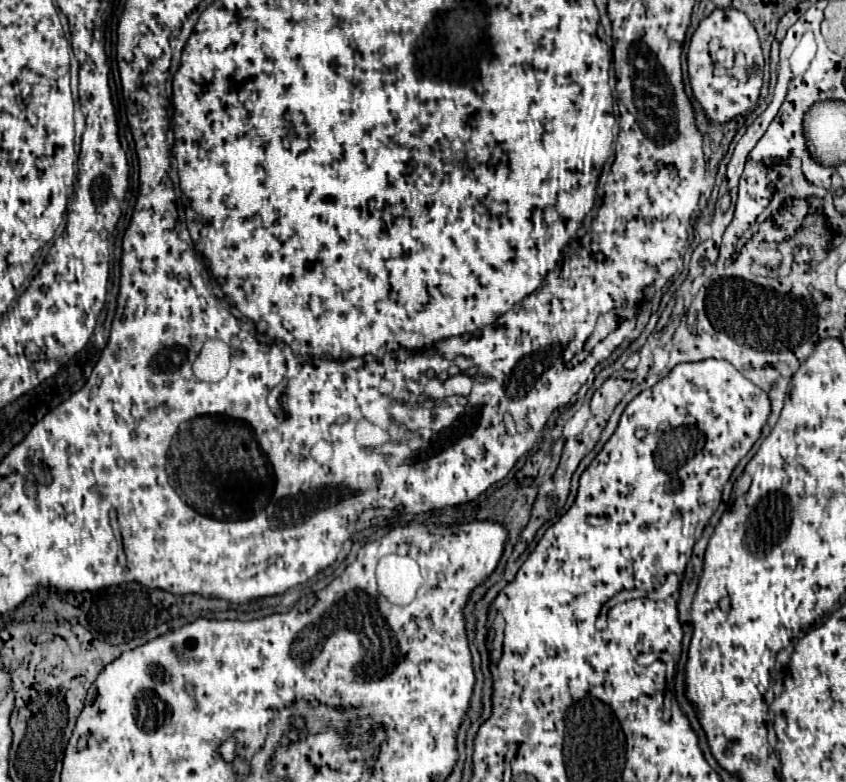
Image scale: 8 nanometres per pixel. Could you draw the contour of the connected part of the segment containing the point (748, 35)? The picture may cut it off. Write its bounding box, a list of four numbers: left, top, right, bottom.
[687,7,763,123]

